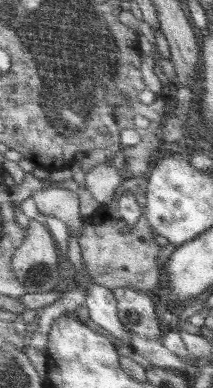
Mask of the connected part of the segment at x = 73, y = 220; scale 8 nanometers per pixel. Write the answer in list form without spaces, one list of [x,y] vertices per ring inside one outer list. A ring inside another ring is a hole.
[[[46,187],[38,190],[30,197],[38,212],[44,216],[56,217],[60,221],[64,221],[67,225],[70,237],[74,236],[73,231],[78,231],[82,227],[82,217],[80,217],[80,203],[78,203],[78,195],[71,190],[60,187]]]

